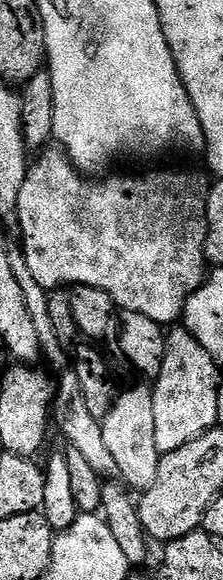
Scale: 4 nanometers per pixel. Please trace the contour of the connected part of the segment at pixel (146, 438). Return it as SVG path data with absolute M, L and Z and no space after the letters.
M147 386L134 387L121 396L119 394L113 400L111 411L101 424L104 442L114 456L121 480L131 490L143 493L154 483L162 456L155 442L154 403L151 390Z

